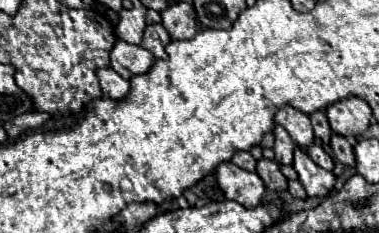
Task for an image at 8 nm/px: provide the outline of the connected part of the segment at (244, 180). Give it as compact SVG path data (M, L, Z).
M231 161L219 163L217 181L227 199L237 201L247 209L257 207L265 193L265 185L257 173L243 171L241 167L235 167L235 163Z

